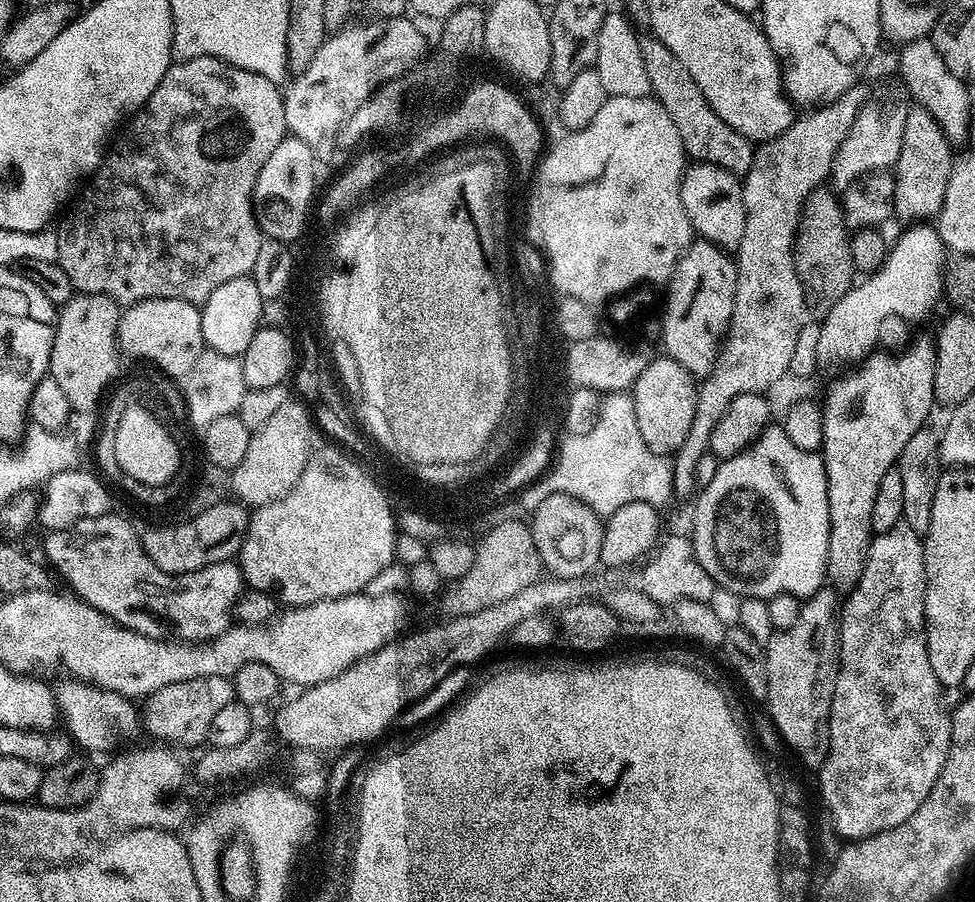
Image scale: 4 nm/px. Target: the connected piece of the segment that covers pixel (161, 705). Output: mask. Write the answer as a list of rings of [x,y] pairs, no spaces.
[[[227,676],[194,678],[190,682],[174,682],[174,686],[162,686],[142,704],[142,728],[153,736],[153,741],[168,746],[185,744],[192,748],[195,744],[204,744],[208,738],[210,722],[217,716],[218,710],[236,699],[233,681]]]

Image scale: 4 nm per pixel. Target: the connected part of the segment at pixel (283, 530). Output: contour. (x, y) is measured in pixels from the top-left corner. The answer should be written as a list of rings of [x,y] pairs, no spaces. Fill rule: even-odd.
[[[330,447],[332,448],[324,448],[321,452],[320,449],[313,451],[306,462],[306,470],[302,470],[302,478],[298,478],[298,482],[292,487],[292,491],[287,496],[283,496],[282,499],[269,504],[259,505],[248,518],[248,529],[244,535],[238,557],[240,573],[244,576],[244,583],[253,592],[269,592],[284,606],[313,604],[330,598],[342,598],[343,596],[354,596],[363,593],[367,589],[370,578],[377,576],[381,570],[386,570],[386,566],[390,566],[397,559],[396,540],[398,541],[398,529],[396,516],[388,514],[388,503],[383,500],[379,492],[376,492],[377,488],[372,487],[372,484],[369,483],[370,479],[365,479],[365,476],[362,476],[352,464],[349,464],[348,460],[342,458],[339,447]]]

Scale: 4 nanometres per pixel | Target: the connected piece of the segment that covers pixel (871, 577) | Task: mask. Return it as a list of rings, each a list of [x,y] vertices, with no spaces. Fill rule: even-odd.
[[[902,522],[890,530],[873,535],[872,544],[866,554],[862,578],[858,578],[858,586],[847,593],[840,610],[840,646],[834,698],[830,706],[828,723],[828,753],[826,762],[818,770],[818,796],[823,807],[825,804],[829,814],[832,815],[830,823],[836,829],[837,835],[848,842],[870,840],[874,834],[885,832],[906,822],[906,818],[910,818],[910,814],[914,814],[914,810],[918,810],[918,806],[926,802],[930,790],[934,790],[934,782],[938,782],[938,774],[942,774],[942,766],[946,766],[946,758],[952,745],[952,717],[950,708],[944,705],[945,693],[941,689],[938,678],[934,678],[934,669],[930,666],[930,654],[926,646],[924,599],[927,585],[928,575],[924,565],[924,542],[921,533],[910,530],[910,526]]]

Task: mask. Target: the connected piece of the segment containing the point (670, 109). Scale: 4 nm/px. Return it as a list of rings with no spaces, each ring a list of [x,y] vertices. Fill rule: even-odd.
[[[644,34],[639,37],[642,66],[646,66],[646,78],[650,78],[651,95],[670,114],[674,126],[678,126],[678,138],[682,138],[685,153],[693,161],[705,164],[717,164],[730,170],[738,178],[750,170],[752,165],[753,141],[747,140],[734,126],[726,126],[718,114],[706,102],[702,90],[698,90],[698,82],[690,78],[690,70],[678,62],[675,54],[670,54],[667,46],[657,36]]]

